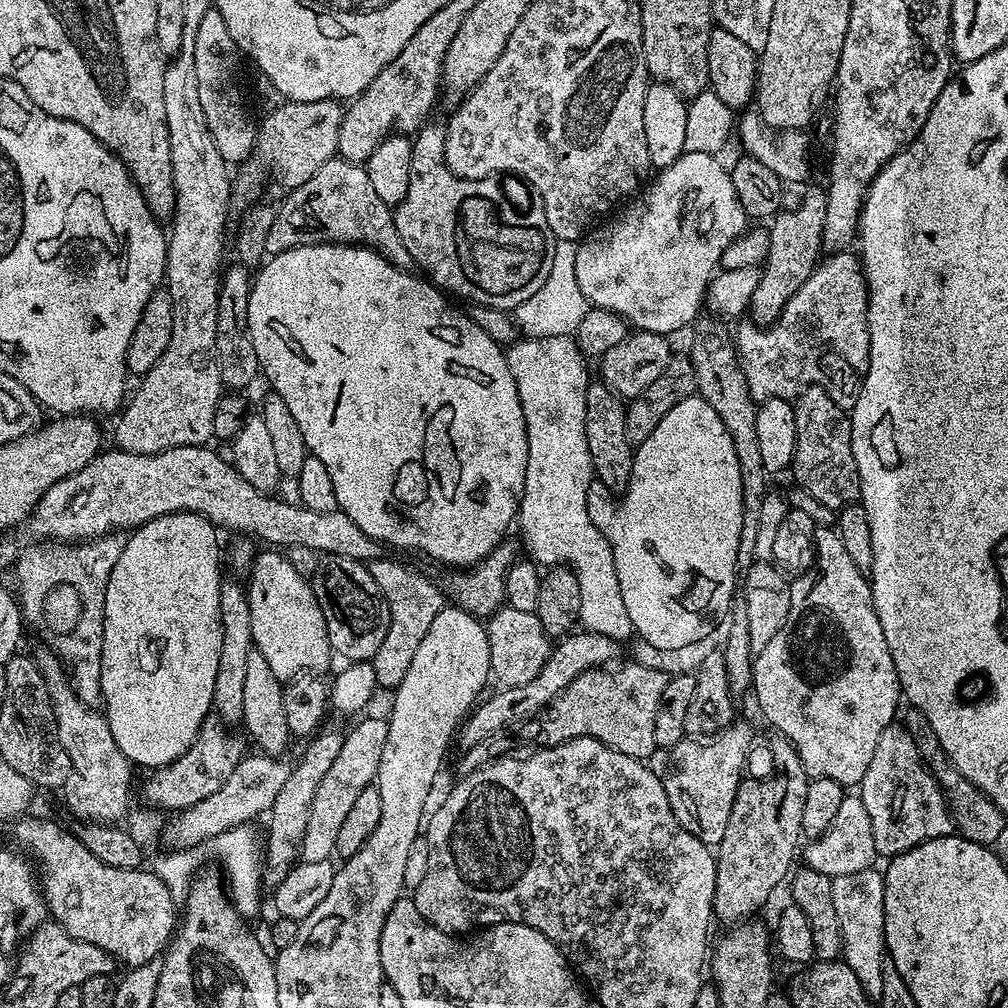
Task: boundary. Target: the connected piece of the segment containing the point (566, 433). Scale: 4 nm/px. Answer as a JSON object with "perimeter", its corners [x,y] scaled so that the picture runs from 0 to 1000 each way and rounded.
{"perimeter":[[[526,333],[513,336],[512,340],[503,342],[502,352],[506,371],[510,371],[510,379],[514,387],[514,395],[518,399],[518,409],[522,419],[522,435],[524,436],[524,453],[522,454],[522,478],[520,479],[520,489],[516,495],[516,506],[514,509],[514,524],[520,530],[520,538],[524,542],[523,551],[527,553],[533,561],[536,562],[563,562],[566,563],[567,568],[573,573],[573,583],[577,585],[577,601],[575,602],[574,618],[582,626],[589,629],[597,629],[601,633],[618,637],[624,630],[628,630],[629,624],[625,617],[625,609],[621,609],[621,597],[617,597],[617,581],[613,581],[613,565],[609,562],[609,550],[603,540],[603,534],[599,533],[590,522],[590,516],[584,513],[584,507],[581,506],[581,490],[585,485],[585,480],[589,475],[587,467],[587,455],[585,454],[585,442],[581,438],[581,395],[583,394],[583,383],[585,374],[583,374],[583,365],[581,354],[576,349],[575,344],[571,342],[567,333],[547,333],[538,335],[537,333]]]}

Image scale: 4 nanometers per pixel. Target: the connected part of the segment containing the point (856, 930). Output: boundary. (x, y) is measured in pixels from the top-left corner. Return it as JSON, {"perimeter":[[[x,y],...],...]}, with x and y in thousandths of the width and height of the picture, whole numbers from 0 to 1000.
{"perimeter":[[[868,860],[851,863],[851,867],[835,867],[825,870],[827,879],[827,903],[831,907],[831,919],[835,923],[837,955],[847,962],[855,982],[866,990],[875,986],[875,954],[879,947],[877,938],[877,867]]]}

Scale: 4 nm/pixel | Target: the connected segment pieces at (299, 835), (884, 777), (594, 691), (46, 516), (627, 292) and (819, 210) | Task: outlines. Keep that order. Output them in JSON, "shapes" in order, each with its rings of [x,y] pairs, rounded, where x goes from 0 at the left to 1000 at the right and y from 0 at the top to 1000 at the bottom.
{"shapes":[[[[339,721],[316,723],[305,735],[302,747],[295,758],[289,759],[284,777],[276,784],[276,792],[272,792],[270,805],[265,807],[266,835],[260,839],[260,873],[263,878],[273,879],[284,871],[284,867],[296,856],[298,836],[304,827],[304,815],[308,812],[308,796],[312,796],[312,788],[315,784],[315,776],[323,772],[323,764],[331,757],[331,752],[339,745],[339,736],[343,726]]],[[[892,717],[875,724],[867,752],[851,779],[851,788],[859,808],[863,808],[867,839],[874,850],[884,851],[920,833],[945,828],[944,810],[935,784],[913,751],[911,740],[907,740],[907,732]]],[[[619,659],[616,663],[612,661],[596,661],[594,663],[583,663],[573,673],[569,673],[569,677],[565,677],[565,681],[562,681],[557,685],[548,695],[545,696],[542,705],[535,711],[537,718],[537,730],[535,737],[537,739],[549,742],[554,740],[558,736],[563,734],[568,734],[569,732],[577,732],[578,730],[584,730],[589,732],[593,736],[597,736],[601,740],[605,740],[610,746],[616,746],[621,748],[625,752],[630,754],[642,755],[646,751],[649,745],[649,739],[647,736],[647,725],[649,724],[649,708],[653,708],[653,696],[657,696],[657,685],[661,685],[665,671],[664,668],[654,667],[651,663],[646,663],[643,659]]],[[[177,442],[153,450],[133,450],[118,446],[100,447],[81,466],[54,478],[46,490],[37,498],[32,507],[30,521],[37,528],[37,533],[47,534],[52,538],[78,538],[90,536],[92,532],[105,532],[116,526],[134,526],[158,512],[170,508],[196,508],[205,513],[219,525],[231,524],[234,530],[263,536],[266,542],[308,542],[308,546],[321,552],[351,554],[358,558],[378,555],[377,537],[364,531],[349,512],[340,506],[308,506],[298,500],[286,500],[270,490],[263,490],[248,482],[244,474],[234,465],[234,461],[222,456],[206,442]]],[[[680,151],[664,167],[650,172],[651,194],[641,195],[639,202],[631,197],[620,201],[606,215],[604,226],[586,231],[587,242],[581,236],[574,239],[570,268],[575,287],[586,305],[612,310],[628,326],[660,331],[681,324],[693,312],[694,302],[696,306],[702,284],[712,269],[716,248],[744,225],[744,215],[738,211],[736,200],[732,200],[723,168],[712,160],[702,152]]],[[[816,186],[797,188],[798,195],[791,206],[775,208],[765,215],[762,235],[764,248],[756,263],[754,279],[742,301],[742,310],[747,321],[761,323],[776,312],[780,300],[788,296],[788,288],[796,285],[796,280],[804,276],[815,257],[817,246],[817,225],[819,224],[819,200],[821,191]]]]}

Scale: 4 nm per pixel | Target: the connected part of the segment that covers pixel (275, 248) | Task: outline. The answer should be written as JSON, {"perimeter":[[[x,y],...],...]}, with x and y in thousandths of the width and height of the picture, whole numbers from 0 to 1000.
{"perimeter":[[[330,157],[315,165],[300,185],[289,188],[286,195],[274,208],[272,224],[268,224],[264,238],[264,251],[267,255],[275,254],[289,246],[299,246],[301,242],[347,242],[350,244],[364,244],[373,247],[376,253],[383,255],[388,262],[398,268],[410,265],[407,252],[403,244],[395,236],[395,228],[391,217],[390,207],[379,196],[375,196],[374,189],[367,182],[364,166],[351,162],[349,159]]]}

